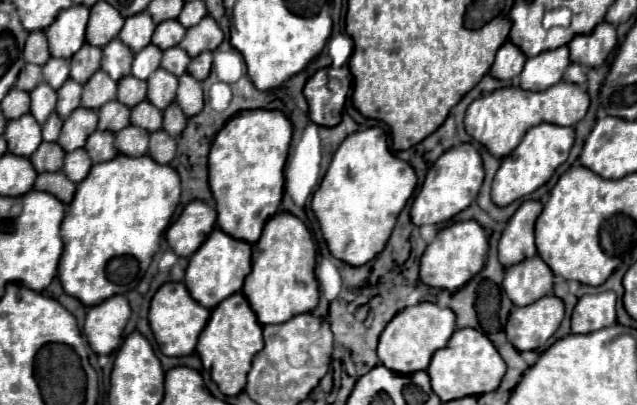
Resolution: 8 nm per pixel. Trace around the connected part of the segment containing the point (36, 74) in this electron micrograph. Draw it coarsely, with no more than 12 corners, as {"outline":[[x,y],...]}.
{"outline":[[28,63],[18,75],[22,91],[42,83],[42,67]]}

